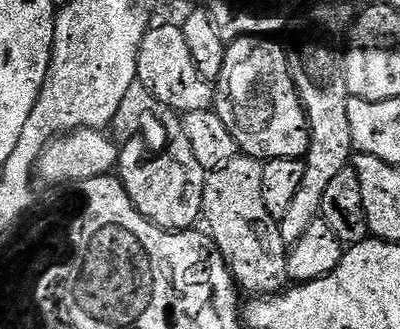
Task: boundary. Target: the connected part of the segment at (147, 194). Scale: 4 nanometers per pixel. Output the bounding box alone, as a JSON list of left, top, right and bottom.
[118,108,208,232]

